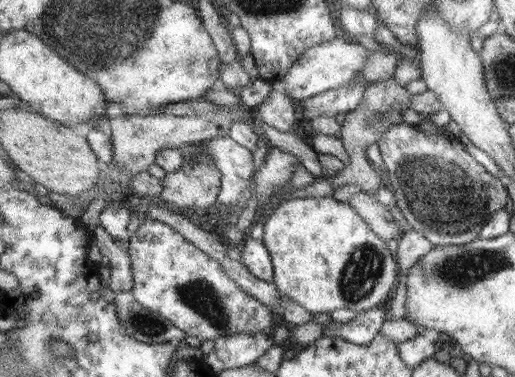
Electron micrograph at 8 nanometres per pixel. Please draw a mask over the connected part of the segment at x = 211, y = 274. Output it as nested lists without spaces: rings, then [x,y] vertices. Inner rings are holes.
[[[146,215],[128,242],[127,253],[133,268],[131,291],[142,306],[161,314],[176,328],[202,342],[233,334],[272,332],[274,310],[246,292],[224,272],[223,265],[175,228]]]

